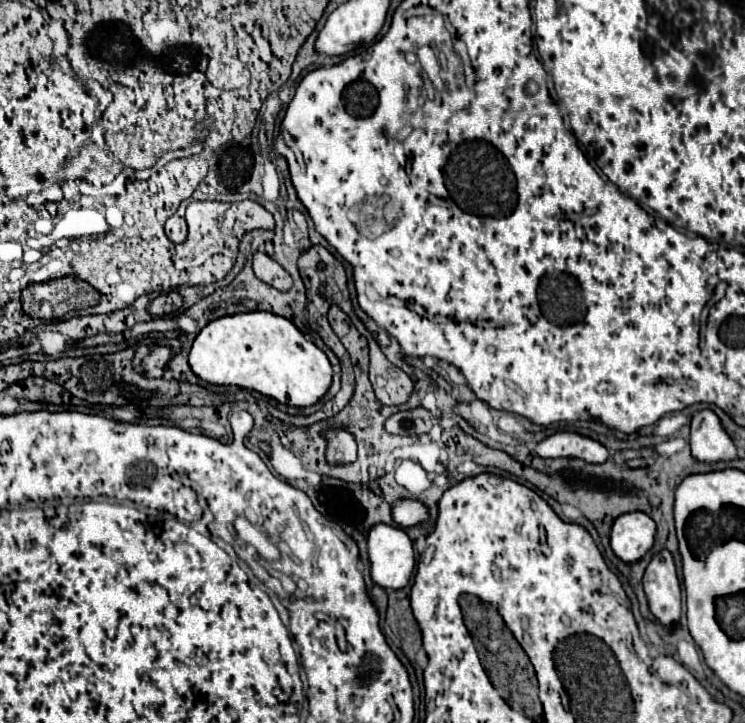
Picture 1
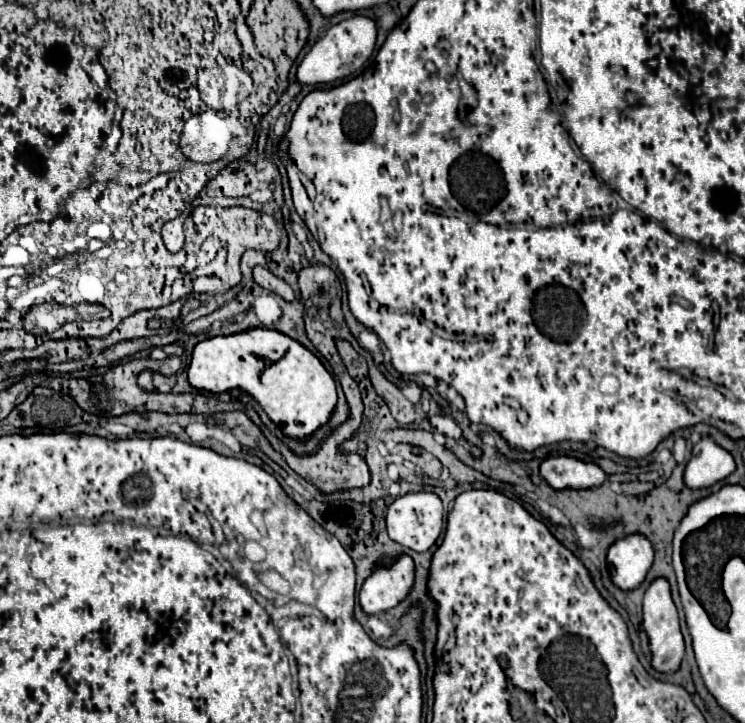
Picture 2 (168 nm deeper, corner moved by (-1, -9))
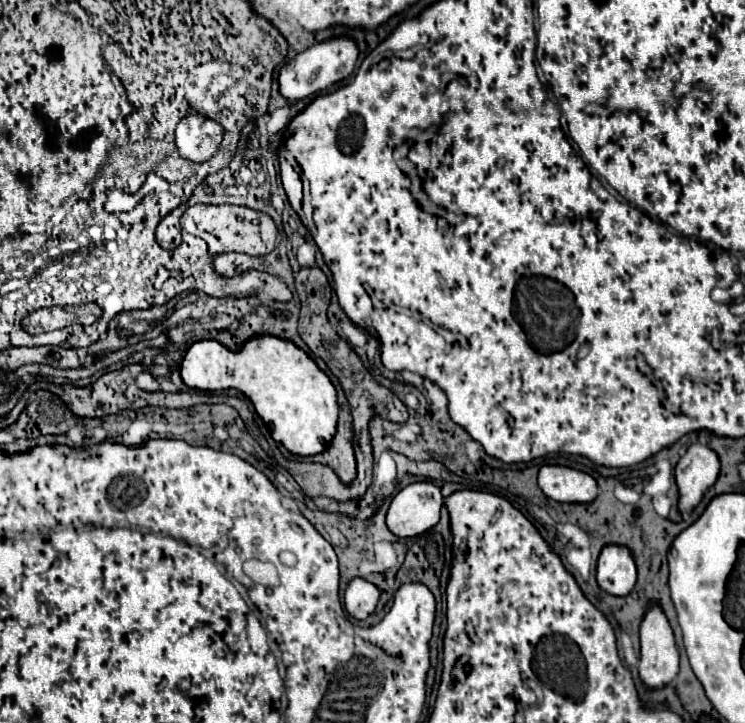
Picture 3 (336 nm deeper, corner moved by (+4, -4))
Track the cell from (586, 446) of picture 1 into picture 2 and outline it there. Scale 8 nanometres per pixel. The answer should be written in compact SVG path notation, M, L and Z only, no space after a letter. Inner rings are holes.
M550 456L542 460L540 474L556 490L592 488L592 486L600 486L606 480L606 472L600 466L572 456Z

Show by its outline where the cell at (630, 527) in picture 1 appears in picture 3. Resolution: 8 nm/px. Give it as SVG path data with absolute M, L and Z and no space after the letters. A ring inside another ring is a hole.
M603 547L597 563L597 585L615 597L625 597L635 585L637 569L627 547Z

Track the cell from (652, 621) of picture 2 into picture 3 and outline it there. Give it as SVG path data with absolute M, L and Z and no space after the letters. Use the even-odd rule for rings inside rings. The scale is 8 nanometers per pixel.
M653 605L641 623L639 677L649 691L671 685L679 673L679 651L665 613Z

